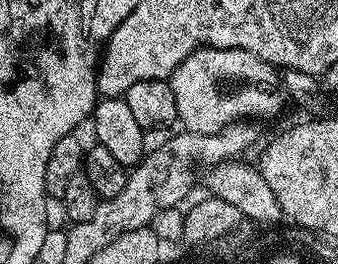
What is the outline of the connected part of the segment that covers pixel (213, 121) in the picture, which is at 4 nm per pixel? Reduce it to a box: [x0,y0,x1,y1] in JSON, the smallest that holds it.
[167,47,287,135]

